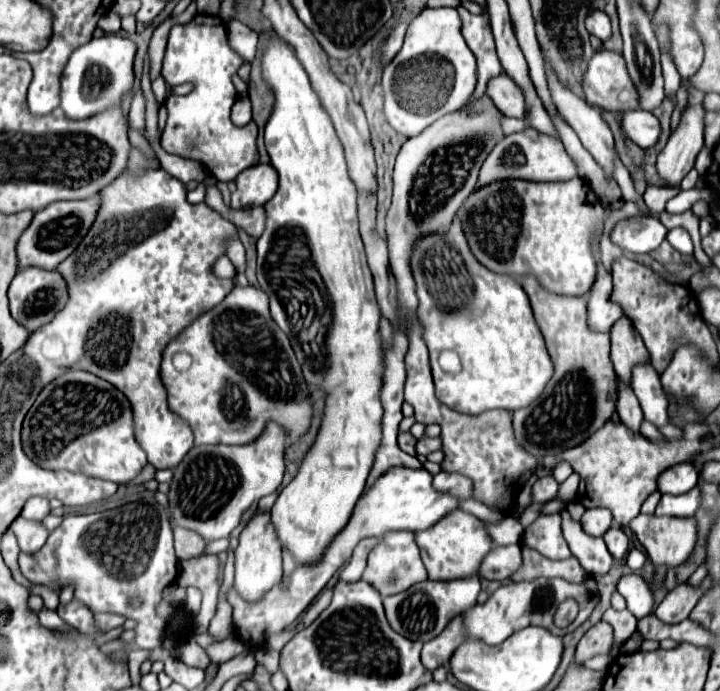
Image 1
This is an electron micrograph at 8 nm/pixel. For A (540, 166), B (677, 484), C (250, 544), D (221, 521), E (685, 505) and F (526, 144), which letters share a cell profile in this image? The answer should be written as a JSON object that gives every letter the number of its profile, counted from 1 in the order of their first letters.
{"A":1,"B":2,"C":3,"D":4,"E":5,"F":1}

